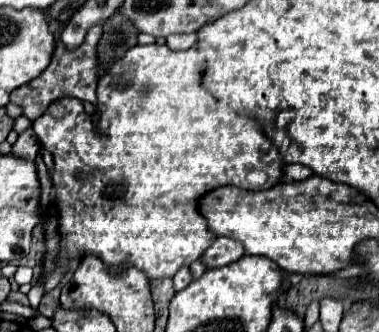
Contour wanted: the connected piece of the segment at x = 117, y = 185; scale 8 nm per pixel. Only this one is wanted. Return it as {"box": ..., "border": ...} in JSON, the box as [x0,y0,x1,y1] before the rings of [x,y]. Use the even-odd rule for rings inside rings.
{"box":[32,44,282,282],"border":[[[160,44],[134,46],[134,48],[126,50],[126,56],[114,60],[110,64],[108,72],[98,78],[98,88],[96,88],[98,110],[100,110],[98,130],[94,126],[94,118],[84,112],[84,104],[78,98],[62,98],[62,100],[52,102],[46,108],[46,112],[32,122],[32,128],[34,128],[42,148],[50,150],[52,156],[54,156],[54,172],[52,172],[52,182],[54,182],[54,192],[56,192],[54,210],[56,210],[56,218],[58,218],[58,234],[66,242],[68,260],[72,260],[74,254],[78,254],[78,260],[92,254],[92,256],[100,258],[106,266],[136,266],[142,272],[146,272],[150,282],[160,280],[160,278],[172,278],[182,266],[192,264],[194,260],[198,260],[202,256],[202,252],[214,242],[214,234],[210,234],[210,230],[206,226],[206,220],[198,212],[198,198],[202,194],[206,194],[206,192],[210,192],[218,186],[226,186],[226,184],[246,188],[246,190],[256,190],[256,188],[272,188],[274,184],[280,182],[282,158],[280,158],[278,146],[272,144],[262,134],[258,124],[240,122],[236,118],[234,106],[230,106],[228,100],[216,100],[208,90],[200,88],[202,68],[204,68],[202,52],[198,52],[194,48],[184,50],[184,52],[174,52],[168,46],[160,46]],[[257,173],[262,173],[265,178],[251,177]]]}

